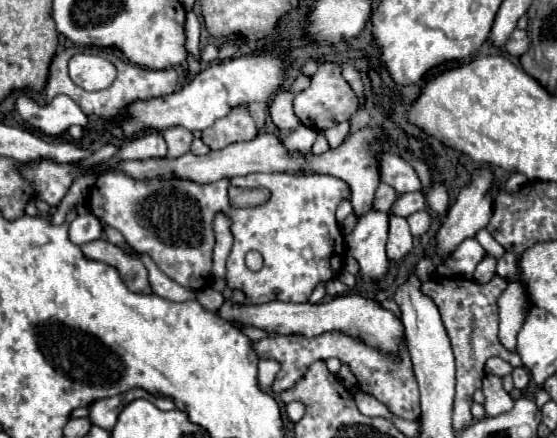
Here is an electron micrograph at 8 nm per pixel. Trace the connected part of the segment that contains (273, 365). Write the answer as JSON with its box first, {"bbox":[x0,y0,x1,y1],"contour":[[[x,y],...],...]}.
{"bbox":[259,358,281,390],"contour":[[[267,358],[259,360],[259,386],[263,390],[273,384],[279,368],[281,368],[281,364],[277,360],[267,360]]]}

